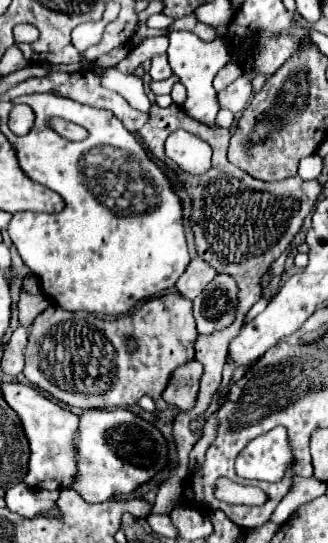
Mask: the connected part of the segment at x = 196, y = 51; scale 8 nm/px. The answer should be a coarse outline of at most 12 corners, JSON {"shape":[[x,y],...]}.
{"shape":[[168,35],[168,61],[188,89],[184,109],[214,127],[214,75],[230,61],[226,41]]}

